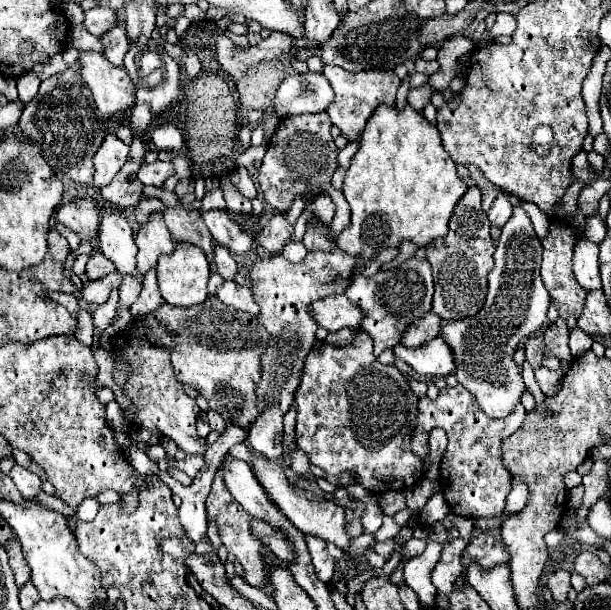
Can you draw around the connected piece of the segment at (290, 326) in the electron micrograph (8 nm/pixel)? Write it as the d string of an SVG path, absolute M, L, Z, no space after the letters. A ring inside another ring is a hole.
M343 250L333 252L309 252L303 262L293 264L285 260L281 254L265 258L251 266L251 282L255 302L261 306L257 320L269 330L271 340L267 352L263 354L263 378L257 384L258 400L273 400L271 408L263 410L253 424L253 430L247 436L247 442L255 452L265 458L279 458L283 454L283 416L287 406L291 406L295 392L299 387L299 378L303 372L305 356L309 354L315 342L317 324L313 322L307 306L319 298L325 298L335 292L343 292L351 282L351 272L355 266L355 258L345 254Z

